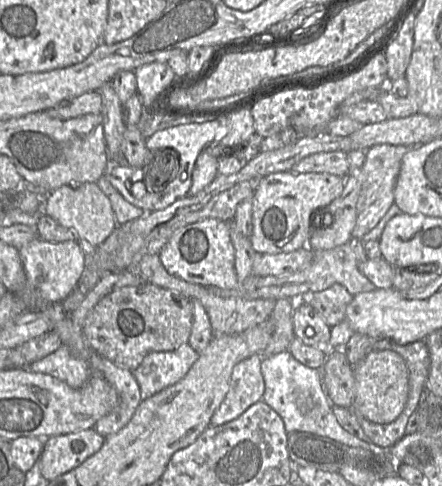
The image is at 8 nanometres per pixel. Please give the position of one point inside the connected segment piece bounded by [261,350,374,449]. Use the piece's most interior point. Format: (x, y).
(295, 392)

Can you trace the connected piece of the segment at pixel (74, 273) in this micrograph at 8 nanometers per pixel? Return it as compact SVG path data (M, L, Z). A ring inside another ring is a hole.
M38 237L18 250L29 285L36 288L47 303L62 303L75 289L86 266L86 246L78 240L50 242Z

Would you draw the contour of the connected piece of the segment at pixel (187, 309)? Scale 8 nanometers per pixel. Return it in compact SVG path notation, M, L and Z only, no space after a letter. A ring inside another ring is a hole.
M148 281L138 286L124 286L103 297L88 314L82 331L89 347L119 367L133 371L144 357L155 351L172 351L188 343L193 325L192 300L173 290Z

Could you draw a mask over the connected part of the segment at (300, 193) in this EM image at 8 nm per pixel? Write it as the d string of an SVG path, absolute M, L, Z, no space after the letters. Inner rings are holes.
M293 170L290 171L283 171L283 172L276 172L272 173L260 180L258 180L256 184L256 190L253 195L253 231L250 237L252 246L254 250L259 254L280 254L280 253L287 253L292 252L303 247L307 246L308 239L310 237L310 228L311 228L311 214L312 214L312 221L314 227L316 229L316 225L314 223L314 215L319 213L329 213L329 211L325 208L329 204L331 204L344 190L345 185L345 177L341 177L338 175L330 174L330 173L316 173L316 172L309 172L309 173L299 173Z

